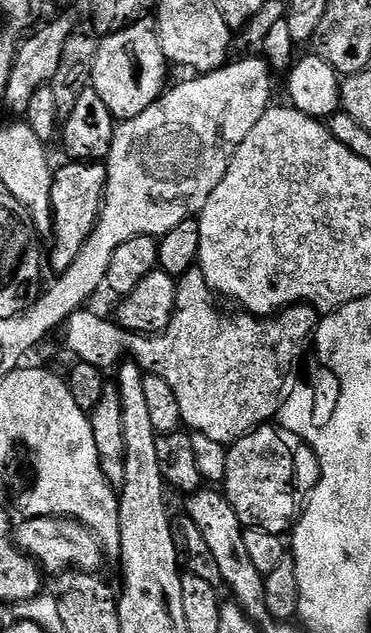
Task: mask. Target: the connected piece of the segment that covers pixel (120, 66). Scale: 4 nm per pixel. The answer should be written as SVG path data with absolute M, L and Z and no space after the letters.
M151 20L133 21L117 33L109 33L97 44L96 58L90 78L90 88L106 103L117 122L129 121L150 103L160 98L166 88L164 80L168 77L170 63L164 58L162 43L158 43L155 24Z

